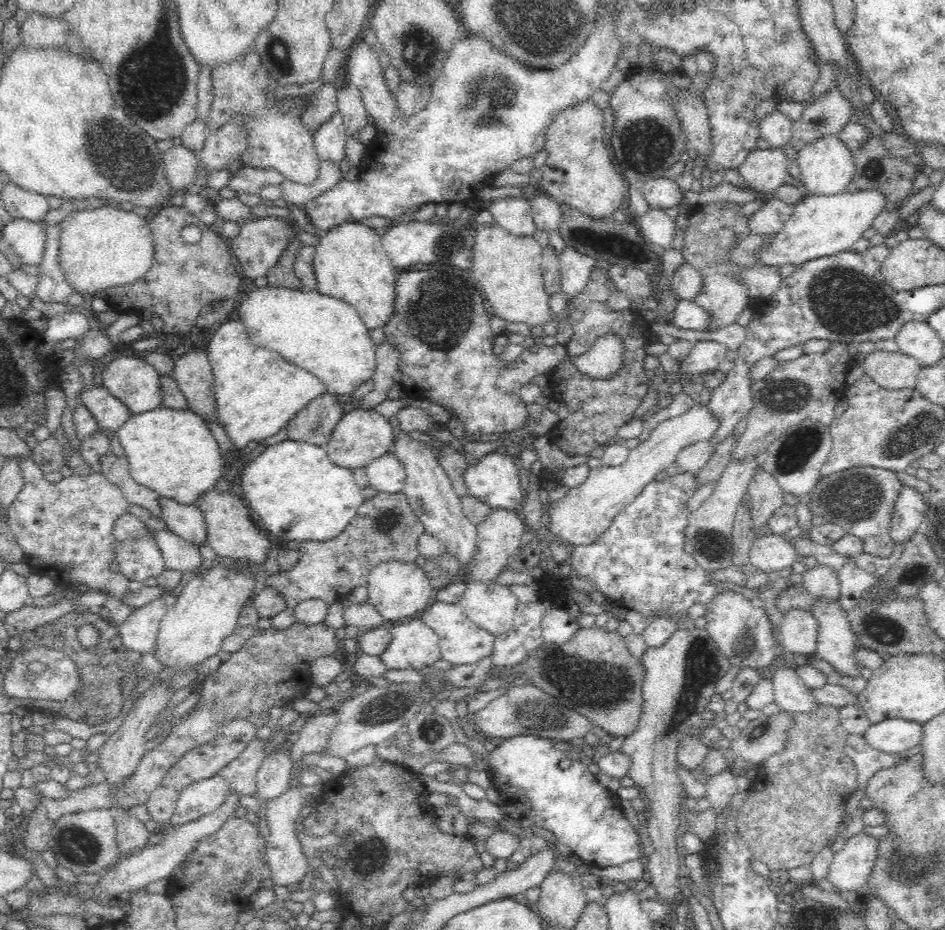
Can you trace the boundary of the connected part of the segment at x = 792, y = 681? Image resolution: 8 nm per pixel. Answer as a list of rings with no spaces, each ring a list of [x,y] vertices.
[[[777,664],[778,669],[772,675],[773,700],[782,711],[789,713],[814,712],[819,702],[812,691],[800,680],[800,677],[788,664]]]

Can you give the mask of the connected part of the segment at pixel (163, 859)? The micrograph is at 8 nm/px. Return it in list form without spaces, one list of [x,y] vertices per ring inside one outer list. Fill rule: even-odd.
[[[231,791],[224,805],[217,812],[176,828],[168,827],[164,831],[164,840],[161,844],[144,846],[139,853],[120,858],[112,867],[109,867],[104,876],[101,875],[98,884],[94,885],[95,899],[116,897],[123,892],[144,889],[148,884],[160,878],[170,879],[171,873],[178,868],[179,864],[182,864],[186,854],[192,852],[204,838],[214,836],[228,820],[232,820],[236,809],[240,806],[238,793]]]

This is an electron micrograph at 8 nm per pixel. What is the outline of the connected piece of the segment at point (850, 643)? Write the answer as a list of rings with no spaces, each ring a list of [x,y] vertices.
[[[829,598],[818,599],[810,610],[812,615],[818,621],[818,632],[816,636],[816,648],[814,654],[818,655],[822,660],[831,664],[838,672],[858,677],[857,661],[854,653],[857,651],[857,636],[852,632],[847,613],[842,610],[838,600],[830,600]]]

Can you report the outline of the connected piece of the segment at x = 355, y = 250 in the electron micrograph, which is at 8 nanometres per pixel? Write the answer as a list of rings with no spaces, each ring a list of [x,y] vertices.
[[[346,221],[325,231],[319,239],[314,253],[317,292],[349,303],[368,331],[384,330],[394,314],[396,278],[400,270],[388,258],[381,236],[358,221]]]

